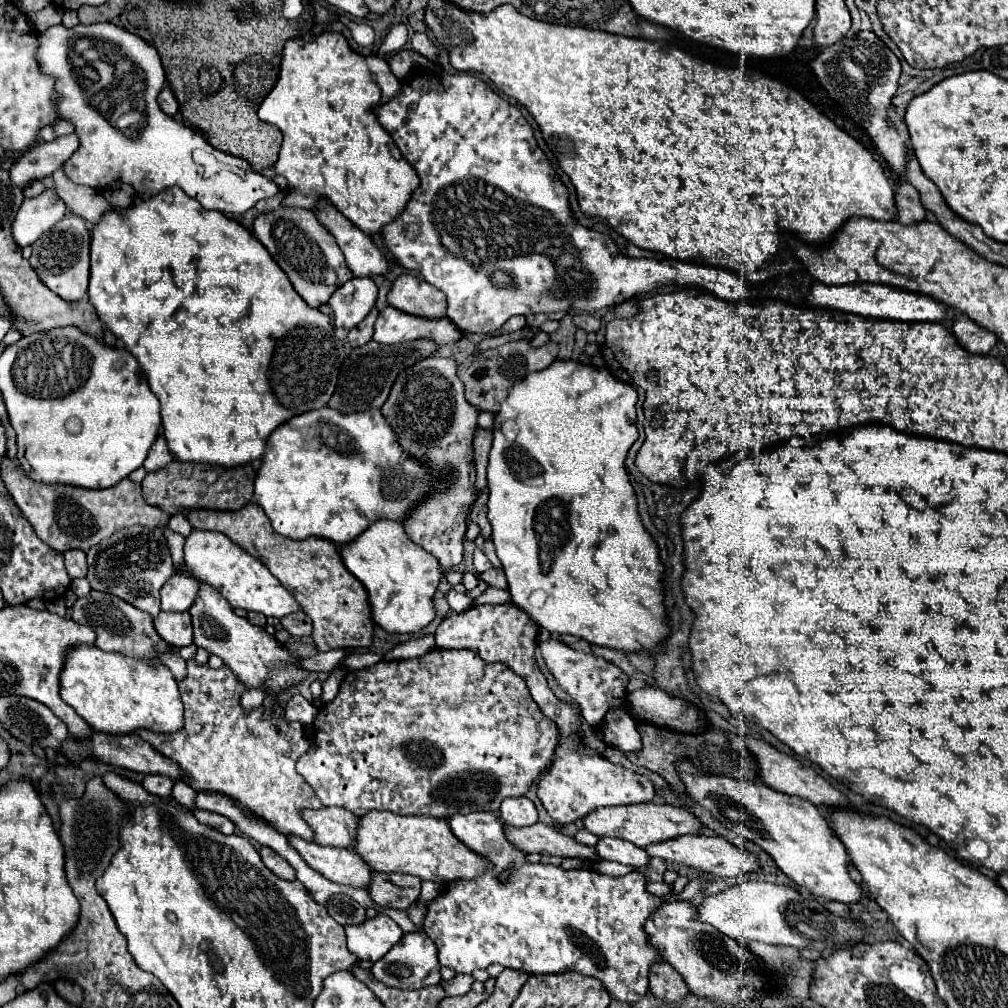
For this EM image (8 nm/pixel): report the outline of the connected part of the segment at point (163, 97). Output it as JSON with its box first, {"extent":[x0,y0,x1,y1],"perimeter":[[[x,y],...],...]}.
{"extent":[158,86,178,116],"perimeter":[[[170,86],[162,88],[162,92],[158,94],[158,104],[160,104],[160,108],[162,108],[166,114],[170,114],[170,116],[174,116],[174,114],[178,112],[178,100],[174,98]]]}

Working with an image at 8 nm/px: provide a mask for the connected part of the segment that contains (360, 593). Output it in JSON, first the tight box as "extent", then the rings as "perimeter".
{"extent":[188,502,374,652],"perimeter":[[[254,502],[246,504],[244,508],[236,510],[236,512],[218,512],[218,510],[192,510],[188,512],[188,520],[196,530],[216,530],[226,534],[232,542],[236,542],[238,546],[242,546],[248,554],[256,556],[258,560],[262,560],[270,572],[284,584],[284,588],[288,588],[290,592],[294,592],[294,596],[298,598],[302,610],[314,620],[314,646],[320,652],[328,652],[334,648],[360,648],[360,646],[370,646],[372,644],[372,630],[374,630],[374,622],[370,618],[370,604],[368,604],[368,596],[364,586],[346,570],[338,546],[334,546],[330,540],[322,540],[322,538],[308,538],[308,540],[290,540],[284,538],[280,534],[272,532],[272,524],[270,518],[262,512],[262,508]]]}

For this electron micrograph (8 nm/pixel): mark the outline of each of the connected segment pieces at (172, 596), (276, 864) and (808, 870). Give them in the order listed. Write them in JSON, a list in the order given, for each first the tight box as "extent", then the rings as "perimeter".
[{"extent":[160,574,198,612],"perimeter":[[[174,574],[160,590],[162,598],[162,610],[172,610],[172,612],[186,612],[198,594],[198,582],[190,576],[180,576]]]},{"extent":[260,846,296,880],"perimeter":[[[262,846],[260,856],[262,856],[262,862],[264,862],[278,878],[282,878],[282,880],[296,880],[294,868],[290,868],[290,864],[286,864],[286,860],[282,860],[282,856],[278,856],[272,848]]]},{"extent":[676,762,868,904],"perimeter":[[[678,762],[676,768],[690,798],[708,808],[726,828],[768,852],[778,868],[798,886],[810,890],[816,898],[844,904],[860,904],[868,898],[868,892],[850,878],[846,868],[846,846],[834,834],[826,814],[818,806],[758,782],[744,782],[726,776],[702,776],[690,762]]]}]

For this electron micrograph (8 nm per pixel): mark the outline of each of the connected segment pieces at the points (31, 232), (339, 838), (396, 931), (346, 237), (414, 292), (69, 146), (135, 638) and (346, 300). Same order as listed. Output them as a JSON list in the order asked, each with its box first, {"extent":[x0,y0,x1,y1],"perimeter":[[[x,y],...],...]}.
[{"extent":[12,188,66,248],"perimeter":[[[46,188],[36,198],[26,198],[16,214],[12,236],[20,248],[30,246],[66,214],[66,204]]]},{"extent":[302,806,358,848],"perimeter":[[[324,806],[320,810],[302,810],[302,818],[314,830],[314,842],[322,846],[352,848],[358,816],[346,808]]]},{"extent":[344,914,404,962],"perimeter":[[[386,914],[366,918],[362,924],[350,924],[344,928],[348,936],[348,948],[360,960],[376,962],[404,936],[402,928]]]},{"extent":[316,202,390,276],"perimeter":[[[324,202],[324,206],[318,206],[316,216],[336,238],[354,276],[384,276],[390,270],[386,256],[372,242],[372,238],[362,234],[352,222],[336,212],[336,208]]]},{"extent":[388,274,446,320],"perimeter":[[[408,274],[394,282],[388,292],[388,304],[420,318],[434,320],[446,316],[446,296],[428,282],[420,282]]]},{"extent":[10,136,78,186],"perimeter":[[[60,136],[54,142],[42,142],[26,152],[22,152],[12,168],[10,178],[18,186],[26,186],[30,180],[42,180],[50,176],[58,166],[62,166],[78,148],[78,136]]]},{"extent":[72,590,170,660],"perimeter":[[[90,590],[90,594],[78,598],[72,606],[72,620],[78,624],[86,624],[96,632],[96,646],[106,652],[124,652],[128,656],[150,660],[158,652],[170,650],[170,646],[158,636],[152,626],[152,616],[134,608],[118,596],[110,596],[106,592]]]},{"extent":[328,278,378,330],"perimeter":[[[352,278],[342,288],[338,288],[338,292],[334,292],[328,302],[334,310],[336,328],[350,330],[360,324],[374,308],[376,294],[378,288],[372,278]]]}]

